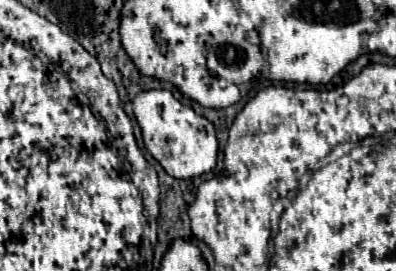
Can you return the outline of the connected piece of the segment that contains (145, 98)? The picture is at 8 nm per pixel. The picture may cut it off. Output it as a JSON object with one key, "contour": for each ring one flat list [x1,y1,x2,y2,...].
{"contour":[[142,91,132,101,136,121,142,129,146,151,176,179,190,179,210,173,216,167,218,139,214,125,192,107,182,105,170,91]]}

